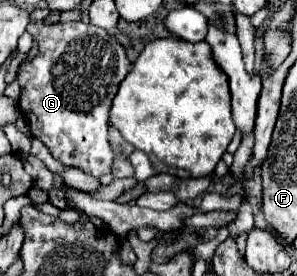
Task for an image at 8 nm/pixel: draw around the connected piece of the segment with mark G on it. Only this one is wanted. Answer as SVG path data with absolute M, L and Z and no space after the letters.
M33 21L27 25L27 31L35 41L39 41L37 57L19 67L19 107L23 117L31 121L31 135L41 139L49 147L51 155L61 163L99 179L111 171L113 163L113 149L109 147L109 109L121 81L131 69L127 49L121 47L121 43L117 43L117 39L113 39L113 35L105 33L101 27L81 21L65 25L45 25L43 21Z

